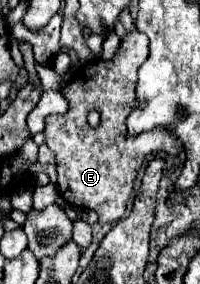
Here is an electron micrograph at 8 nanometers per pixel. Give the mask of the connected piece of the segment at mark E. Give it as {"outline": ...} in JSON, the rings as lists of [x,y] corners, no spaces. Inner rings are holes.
{"outline":[[[138,30],[130,32],[122,38],[112,60],[92,60],[84,64],[72,82],[62,90],[70,102],[70,110],[62,116],[52,114],[46,118],[46,146],[56,154],[60,196],[68,204],[94,210],[100,224],[116,224],[122,220],[134,190],[134,180],[148,154],[166,152],[176,156],[182,152],[182,142],[172,138],[165,128],[155,128],[134,137],[127,136],[126,116],[136,104],[136,76],[146,58],[148,38]],[[90,110],[96,110],[102,116],[96,128],[86,120]]]}

